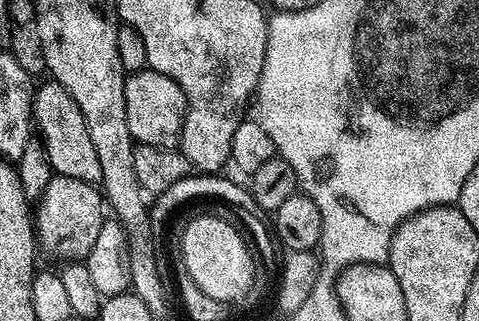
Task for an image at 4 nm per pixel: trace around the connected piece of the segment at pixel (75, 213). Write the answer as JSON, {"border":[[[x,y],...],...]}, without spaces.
{"border":[[[52,174],[48,188],[45,189],[43,198],[37,203],[37,233],[55,255],[60,255],[63,261],[83,261],[97,242],[97,233],[101,233],[101,225],[105,222],[105,199],[100,188],[94,183],[77,181],[73,177]]]}

